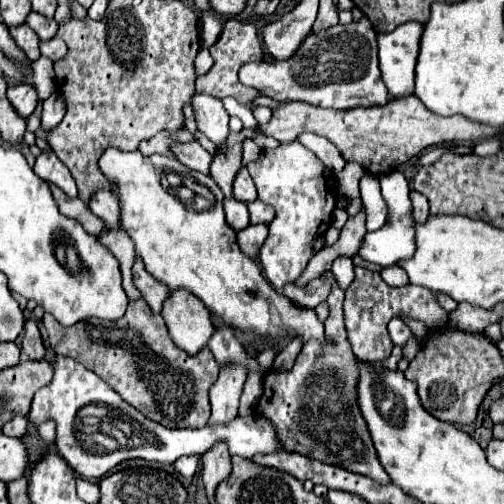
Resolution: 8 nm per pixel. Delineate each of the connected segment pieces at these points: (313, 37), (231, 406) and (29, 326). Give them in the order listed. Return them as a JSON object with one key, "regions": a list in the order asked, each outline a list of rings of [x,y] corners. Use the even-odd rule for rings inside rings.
{"regions":[[[[367,17],[349,25],[333,25],[319,33],[309,33],[297,53],[287,61],[257,61],[245,63],[239,71],[239,81],[257,89],[261,95],[277,103],[301,101],[335,111],[349,111],[353,107],[381,107],[389,101],[385,83],[381,81],[377,61],[375,29]]],[[[221,367],[219,379],[209,391],[209,399],[211,399],[209,425],[229,423],[231,419],[237,417],[239,397],[241,397],[247,373],[249,371],[245,371],[245,367]]],[[[29,319],[25,323],[25,331],[23,331],[23,353],[31,359],[31,361],[39,361],[45,357],[45,347],[43,347],[43,339],[39,333],[39,327],[33,319]]]]}

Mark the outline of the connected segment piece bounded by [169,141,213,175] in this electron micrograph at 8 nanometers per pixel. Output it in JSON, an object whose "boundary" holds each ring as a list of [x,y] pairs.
{"boundary":[[[197,141],[173,143],[173,145],[169,145],[169,149],[171,149],[171,153],[175,155],[175,159],[181,161],[185,167],[209,175],[209,165],[211,165],[213,157],[211,157],[211,153],[207,153]]]}

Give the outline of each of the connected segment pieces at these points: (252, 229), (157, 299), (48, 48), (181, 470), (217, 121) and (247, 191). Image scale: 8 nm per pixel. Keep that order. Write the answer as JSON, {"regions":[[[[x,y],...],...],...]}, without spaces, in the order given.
{"regions":[[[[249,225],[237,233],[237,245],[247,257],[255,257],[267,239],[267,225]]],[[[137,257],[135,263],[133,263],[133,283],[135,283],[135,287],[141,291],[141,297],[149,303],[151,311],[153,311],[153,313],[161,313],[163,301],[165,301],[167,295],[169,295],[169,287],[165,289],[165,283],[153,279],[153,277],[145,271],[145,267],[143,267],[143,263],[141,263],[139,257]]],[[[53,37],[53,39],[41,43],[41,55],[49,57],[51,61],[59,61],[61,57],[65,57],[65,53],[67,53],[67,45],[59,37]]],[[[181,457],[173,463],[173,469],[183,477],[193,477],[197,471],[197,463],[199,463],[199,457]]],[[[195,93],[191,99],[191,107],[195,113],[197,129],[215,145],[225,143],[225,137],[229,135],[229,115],[223,109],[223,103],[215,97]]],[[[245,167],[239,169],[237,177],[235,177],[235,183],[233,183],[233,195],[237,201],[243,201],[243,203],[251,203],[257,199],[257,191],[255,191],[255,183],[251,179],[251,175],[247,173]]]]}

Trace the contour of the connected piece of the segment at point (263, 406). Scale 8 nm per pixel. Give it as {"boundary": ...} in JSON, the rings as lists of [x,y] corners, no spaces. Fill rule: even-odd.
{"boundary":[[[331,271],[327,273],[327,277],[333,281],[333,291],[329,295],[329,319],[325,321],[325,337],[327,343],[319,343],[319,341],[307,341],[299,353],[299,357],[295,359],[295,365],[287,371],[269,371],[265,373],[263,379],[263,395],[257,403],[255,413],[271,419],[273,429],[277,431],[277,437],[281,439],[281,443],[285,443],[283,451],[289,453],[301,453],[307,457],[313,457],[317,461],[329,463],[329,465],[337,465],[343,467],[347,471],[371,477],[377,483],[391,483],[389,475],[385,473],[385,469],[381,467],[379,459],[377,459],[377,451],[371,443],[367,443],[367,439],[371,439],[367,423],[361,415],[359,403],[357,403],[357,383],[359,383],[359,365],[357,359],[349,347],[347,341],[347,331],[345,331],[345,323],[343,323],[343,297],[345,293],[337,287],[337,281],[333,279]]]}

